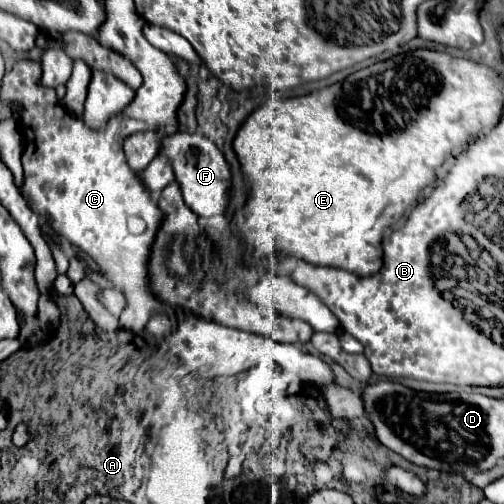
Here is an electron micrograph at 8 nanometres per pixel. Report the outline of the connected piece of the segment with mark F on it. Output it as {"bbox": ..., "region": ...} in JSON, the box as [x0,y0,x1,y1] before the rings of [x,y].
{"bbox":[163,133,231,217],"region":[[[175,133],[163,141],[163,153],[171,159],[175,179],[181,185],[183,199],[191,211],[201,217],[225,215],[231,191],[231,167],[219,147],[201,133]]]}

